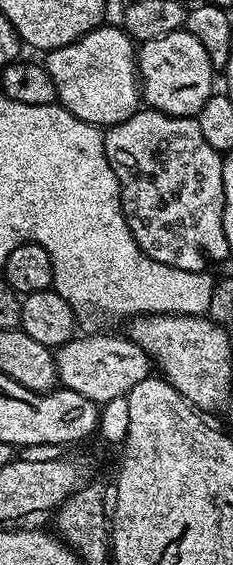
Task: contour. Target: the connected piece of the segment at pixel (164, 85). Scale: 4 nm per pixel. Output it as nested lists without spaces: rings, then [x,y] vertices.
[[[185,28],[141,43],[137,47],[136,57],[140,94],[151,110],[159,110],[177,118],[189,118],[196,116],[211,94],[215,93],[214,65],[208,60],[208,52],[204,52],[204,44],[200,44],[200,40],[196,40],[196,36],[192,36]]]

